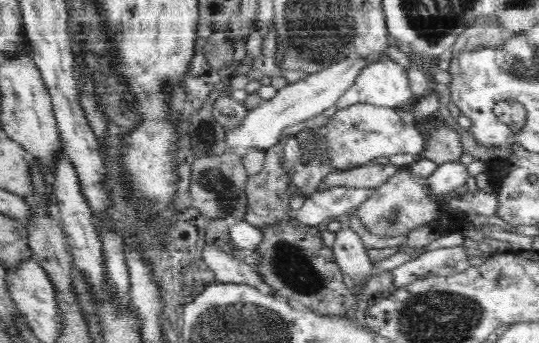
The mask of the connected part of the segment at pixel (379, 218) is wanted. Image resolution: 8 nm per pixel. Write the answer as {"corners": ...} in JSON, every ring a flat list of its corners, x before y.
{"corners":[[400,168,398,176,390,178,388,182,380,186,372,198,358,207,356,214,360,220,360,226,366,232,370,232,378,238,384,238,384,240,392,240,392,238,408,236,412,230,437,221,442,212,441,207,442,204,437,204,428,198,418,181,414,181,414,178,410,176,408,168]]}

